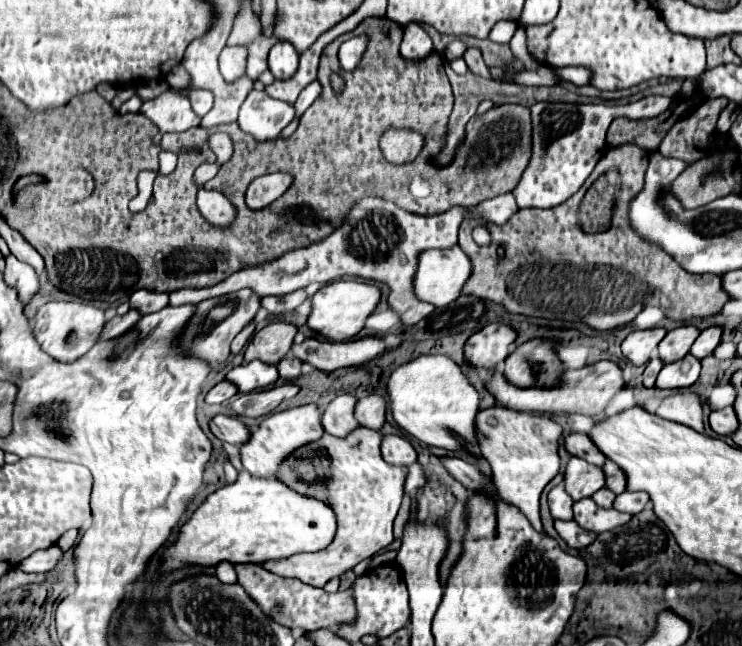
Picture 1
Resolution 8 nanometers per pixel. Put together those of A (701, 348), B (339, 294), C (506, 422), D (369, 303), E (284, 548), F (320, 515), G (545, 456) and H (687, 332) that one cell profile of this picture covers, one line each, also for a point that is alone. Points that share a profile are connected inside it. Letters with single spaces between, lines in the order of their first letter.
A
B D
C G
E F
H

